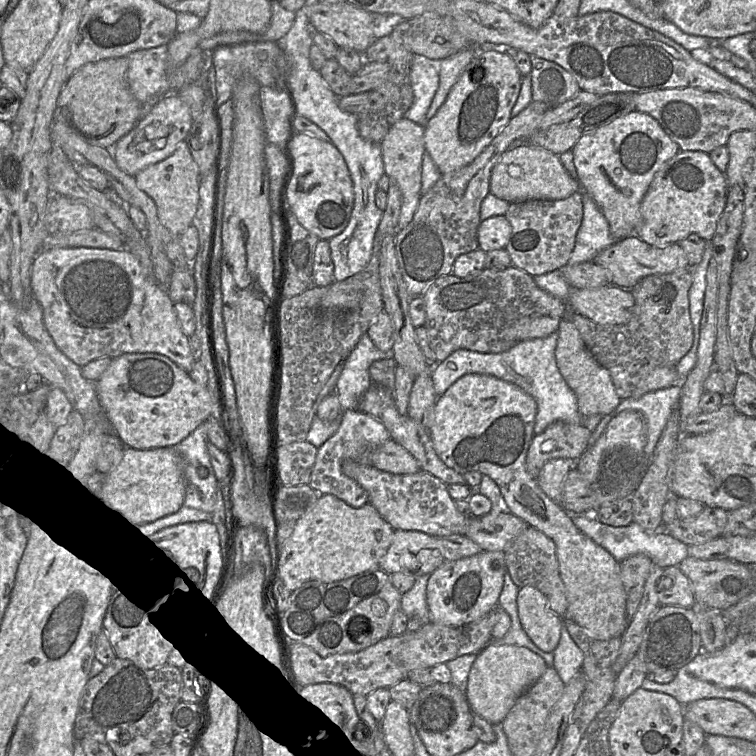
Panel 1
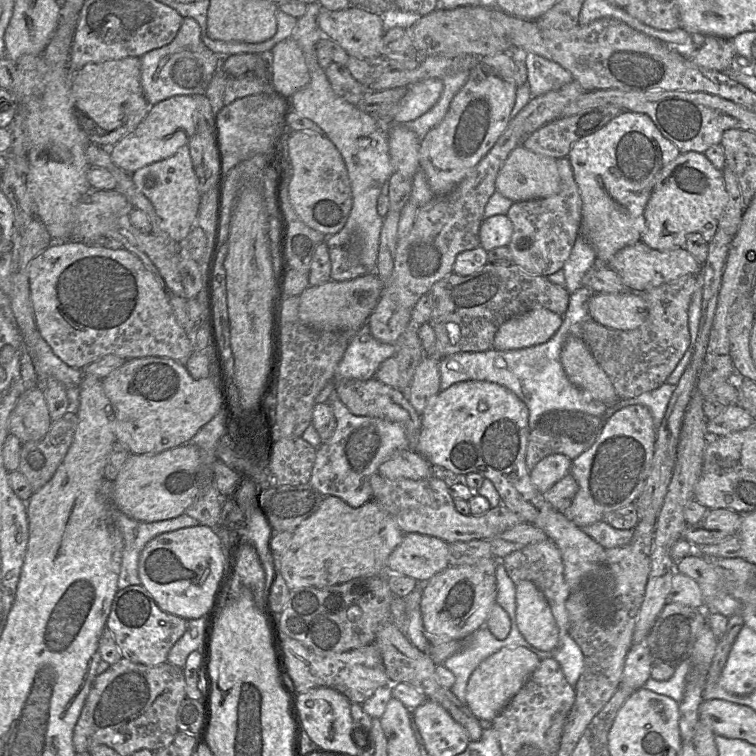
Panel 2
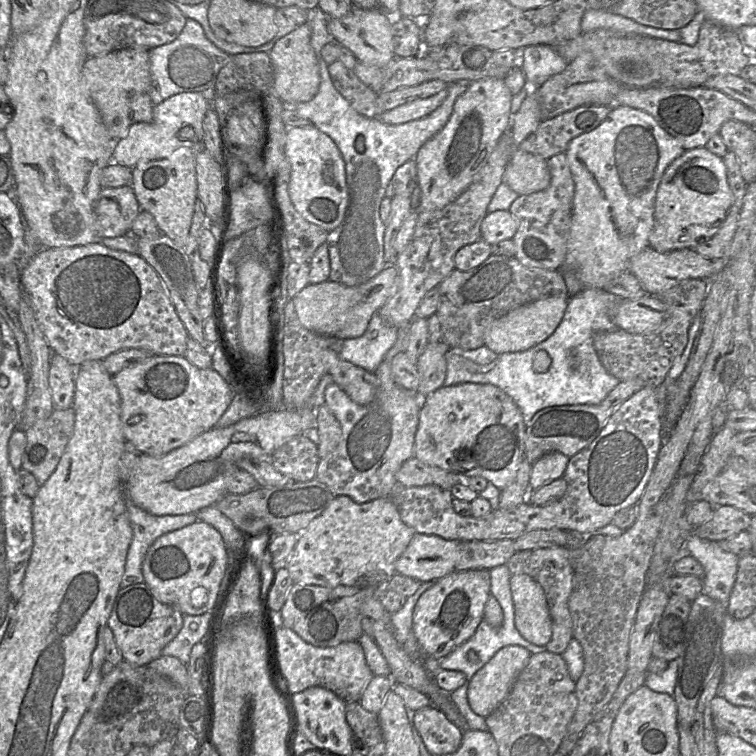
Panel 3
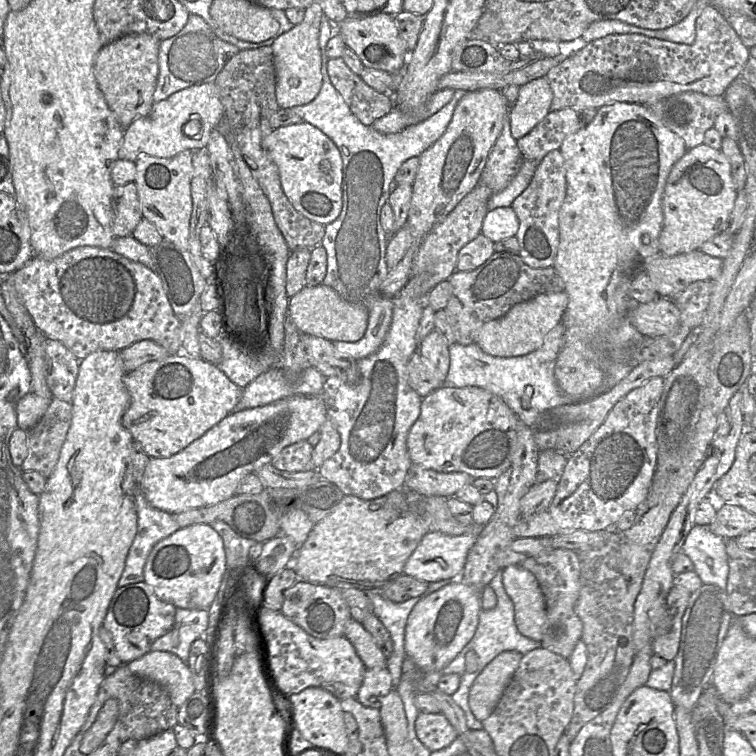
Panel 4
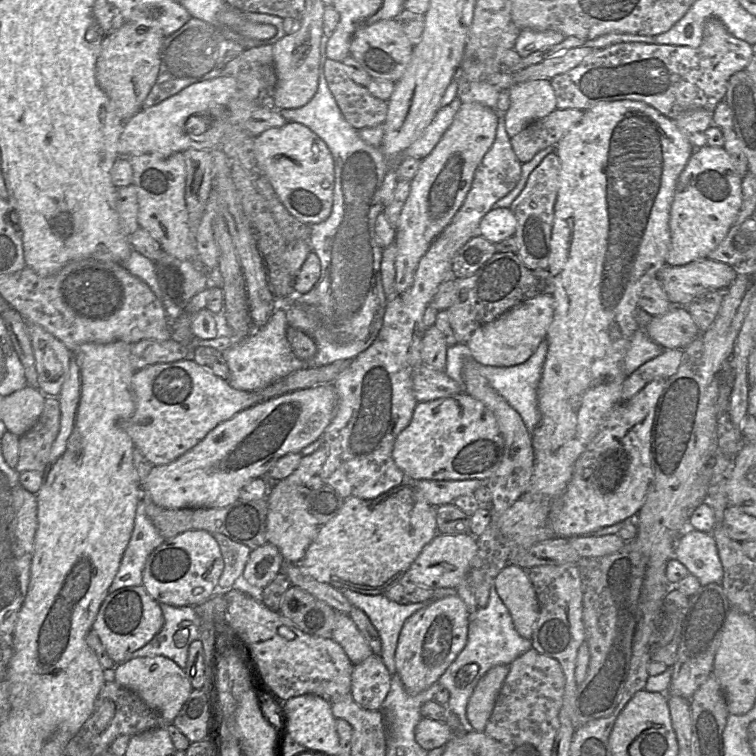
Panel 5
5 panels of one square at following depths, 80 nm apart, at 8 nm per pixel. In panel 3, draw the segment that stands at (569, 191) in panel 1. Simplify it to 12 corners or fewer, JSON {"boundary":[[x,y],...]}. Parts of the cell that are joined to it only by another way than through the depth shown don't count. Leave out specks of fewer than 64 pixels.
{"boundary":[[515,148],[503,175],[519,196],[545,190],[547,160]]}

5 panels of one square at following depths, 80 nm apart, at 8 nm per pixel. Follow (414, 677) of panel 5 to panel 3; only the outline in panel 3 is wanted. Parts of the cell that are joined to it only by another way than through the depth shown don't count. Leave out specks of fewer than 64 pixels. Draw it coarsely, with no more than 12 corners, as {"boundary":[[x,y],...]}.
{"boundary":[[487,569],[454,570],[418,599],[412,631],[436,659],[484,619]]}

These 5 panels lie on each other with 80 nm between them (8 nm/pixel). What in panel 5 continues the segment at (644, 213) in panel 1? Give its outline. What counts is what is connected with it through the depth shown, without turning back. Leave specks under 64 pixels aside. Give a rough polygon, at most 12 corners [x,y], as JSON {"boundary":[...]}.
{"boundary":[[723,147],[695,149],[670,210],[666,263],[708,257],[742,180]]}

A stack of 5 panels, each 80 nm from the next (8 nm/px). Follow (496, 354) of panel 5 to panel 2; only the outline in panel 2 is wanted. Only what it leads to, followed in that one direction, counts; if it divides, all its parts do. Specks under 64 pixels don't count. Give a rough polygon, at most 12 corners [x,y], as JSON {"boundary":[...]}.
{"boundary":[[538,308],[505,321],[493,349],[548,341],[563,316]]}

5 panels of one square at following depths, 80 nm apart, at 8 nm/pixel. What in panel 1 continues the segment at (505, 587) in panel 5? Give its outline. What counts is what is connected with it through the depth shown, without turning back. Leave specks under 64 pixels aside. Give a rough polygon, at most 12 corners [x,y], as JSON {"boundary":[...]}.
{"boundary":[[533,586],[521,587],[522,628],[543,652],[560,640],[563,618]]}

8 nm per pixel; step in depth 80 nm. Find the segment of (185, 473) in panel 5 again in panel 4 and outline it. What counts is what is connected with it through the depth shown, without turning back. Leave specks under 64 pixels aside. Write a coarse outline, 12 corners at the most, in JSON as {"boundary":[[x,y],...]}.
{"boundary":[[322,396],[231,412],[138,481],[171,514],[236,495],[307,440]]}

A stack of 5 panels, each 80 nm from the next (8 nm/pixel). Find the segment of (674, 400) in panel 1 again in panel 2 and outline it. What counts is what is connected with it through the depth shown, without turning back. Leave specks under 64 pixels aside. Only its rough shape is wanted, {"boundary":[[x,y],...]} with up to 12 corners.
{"boundary":[[663,383],[634,398],[619,399],[603,415],[606,422],[626,406],[648,409],[656,428],[676,385]]}

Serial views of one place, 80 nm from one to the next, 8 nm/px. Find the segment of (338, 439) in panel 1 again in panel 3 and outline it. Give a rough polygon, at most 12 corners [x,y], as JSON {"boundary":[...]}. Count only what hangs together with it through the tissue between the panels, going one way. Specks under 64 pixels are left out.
{"boundary":[[392,359],[374,371],[370,403],[334,382],[324,405],[342,439],[315,479],[356,503],[388,497],[413,456],[421,400],[396,385]]}

